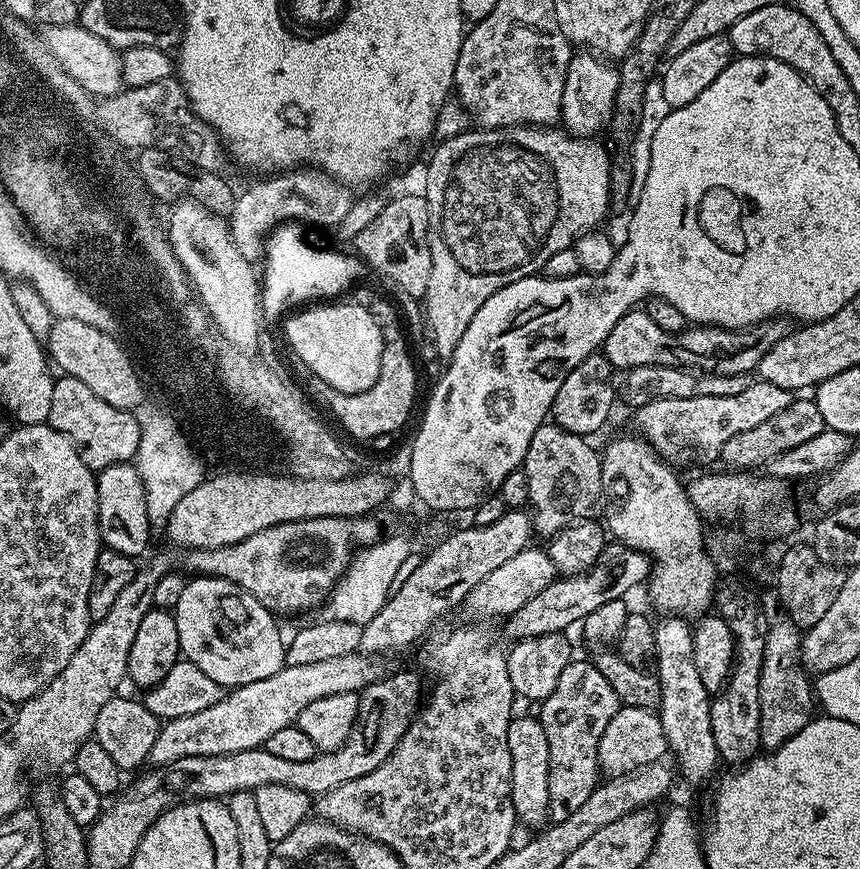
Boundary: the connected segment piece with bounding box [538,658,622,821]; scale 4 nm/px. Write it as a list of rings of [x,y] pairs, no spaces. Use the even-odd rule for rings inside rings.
[[[572,659],[562,670],[554,694],[539,705],[538,719],[550,745],[550,806],[549,817],[553,821],[565,820],[579,810],[582,802],[601,783],[602,773],[598,762],[598,742],[610,718],[622,707],[618,694],[614,694],[610,682],[602,678],[602,673],[592,665],[591,659]]]

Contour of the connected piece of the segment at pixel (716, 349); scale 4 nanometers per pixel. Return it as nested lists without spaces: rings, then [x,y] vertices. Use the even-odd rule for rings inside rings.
[[[633,310],[626,313],[610,330],[602,345],[602,351],[616,370],[647,364],[670,364],[673,368],[711,370],[719,376],[733,376],[743,372],[752,374],[755,373],[762,354],[772,345],[772,326],[768,322],[739,330],[692,326],[679,335],[672,335],[656,326],[646,311]]]

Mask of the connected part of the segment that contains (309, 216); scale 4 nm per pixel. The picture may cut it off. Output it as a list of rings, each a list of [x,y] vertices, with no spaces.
[[[284,170],[279,174],[260,178],[257,184],[252,184],[243,193],[237,195],[236,206],[230,213],[232,239],[239,242],[245,240],[263,241],[274,228],[285,222],[300,222],[309,220],[312,224],[321,224],[324,228],[332,228],[335,224],[343,225],[354,208],[353,193],[345,185],[339,184],[332,175],[319,170]]]

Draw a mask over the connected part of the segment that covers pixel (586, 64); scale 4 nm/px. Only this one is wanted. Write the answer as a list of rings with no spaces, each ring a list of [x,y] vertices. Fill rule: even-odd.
[[[587,50],[573,55],[570,66],[566,70],[566,82],[562,86],[559,123],[563,131],[575,138],[599,137],[599,132],[611,125],[619,81],[619,71],[607,59]]]

